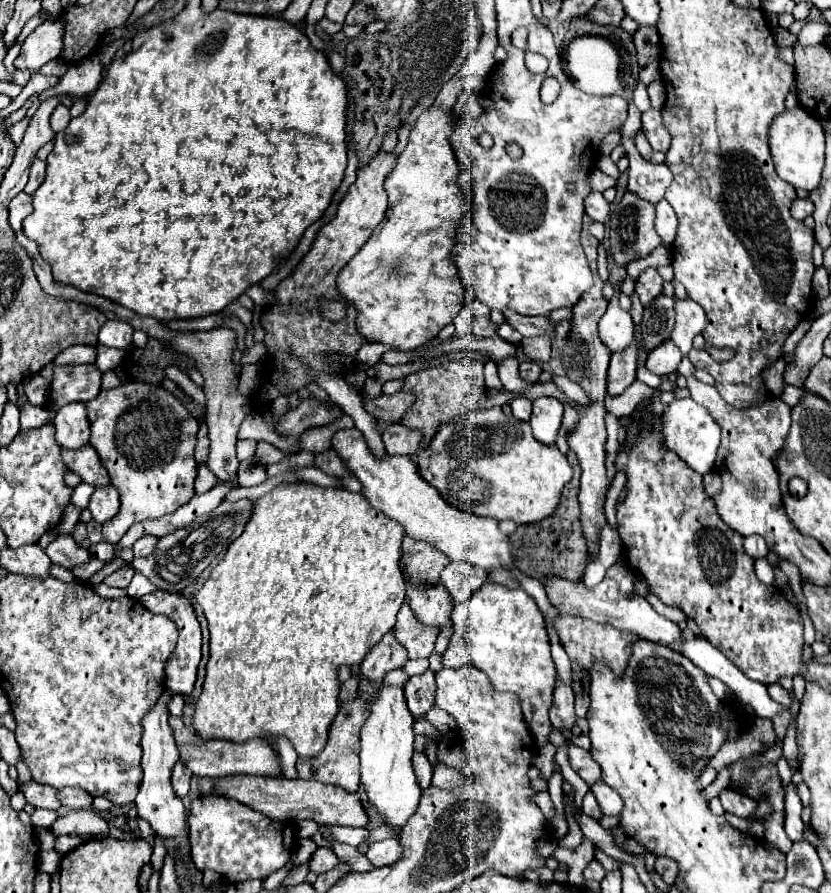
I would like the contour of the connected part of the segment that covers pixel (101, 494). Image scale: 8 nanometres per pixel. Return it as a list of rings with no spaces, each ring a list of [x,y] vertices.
[[[112,485],[94,487],[94,493],[88,503],[88,511],[92,513],[92,517],[98,523],[104,523],[104,521],[108,521],[108,517],[114,517],[118,513],[118,507],[120,507],[118,493]]]

